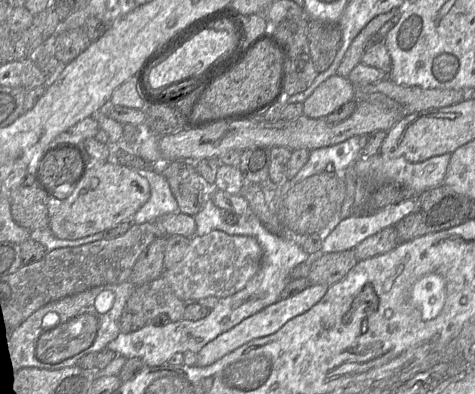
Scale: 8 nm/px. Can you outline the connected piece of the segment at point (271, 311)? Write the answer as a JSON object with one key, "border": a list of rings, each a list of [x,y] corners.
{"border":[[[314,284],[295,295],[280,299],[277,302],[265,307],[256,314],[249,316],[230,330],[220,334],[214,340],[206,344],[197,353],[197,363],[195,366],[209,366],[224,357],[225,355],[248,343],[249,341],[275,333],[286,322],[300,314],[303,314],[315,304],[317,304],[325,295],[328,288],[329,287],[325,285]]]}

